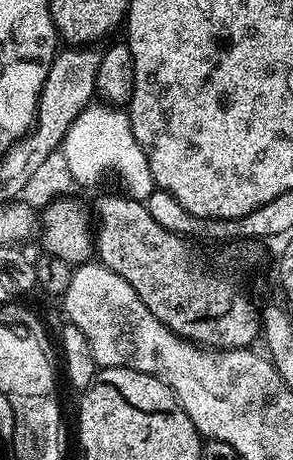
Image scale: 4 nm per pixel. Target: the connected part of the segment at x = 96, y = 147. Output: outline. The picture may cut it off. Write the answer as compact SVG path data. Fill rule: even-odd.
M108 103L86 106L66 131L62 150L67 166L70 167L72 180L77 186L92 185L103 177L117 177L124 184L123 192L127 196L134 201L143 202L156 189L150 175L150 163L146 163L146 155L138 139L134 139L132 118L123 108L113 107Z

